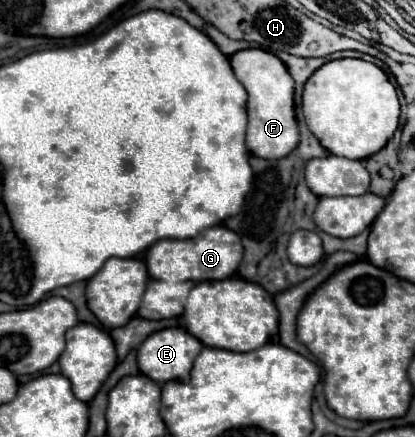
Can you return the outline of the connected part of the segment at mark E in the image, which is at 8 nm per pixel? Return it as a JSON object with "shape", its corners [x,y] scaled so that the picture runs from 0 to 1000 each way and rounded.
{"shape":[[[398,751],[369,760],[330,801],[335,847],[373,874],[455,865],[455,847],[484,783],[441,751]]]}

